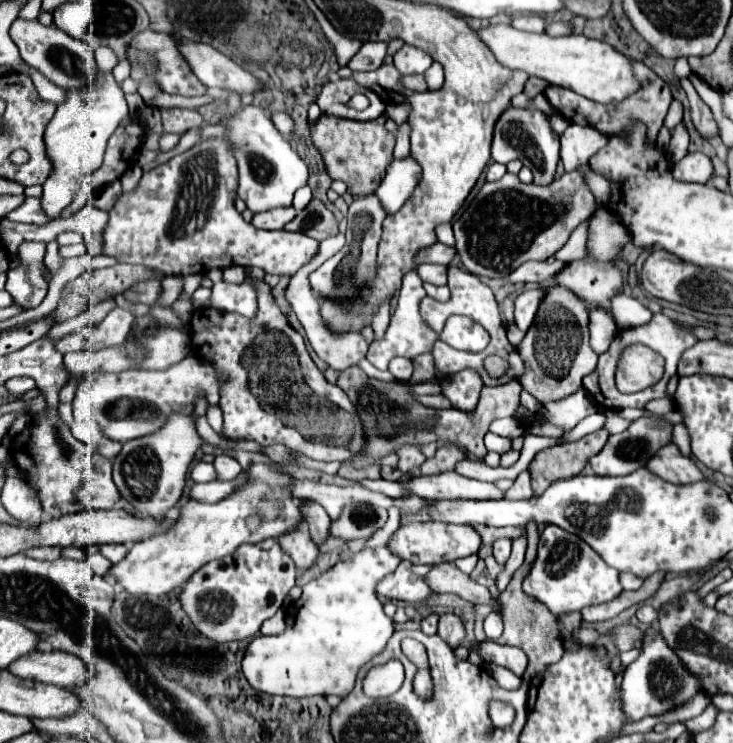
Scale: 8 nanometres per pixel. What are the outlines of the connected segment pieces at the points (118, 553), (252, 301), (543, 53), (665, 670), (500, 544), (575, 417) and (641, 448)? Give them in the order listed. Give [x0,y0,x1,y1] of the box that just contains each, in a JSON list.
[[99,544,127,564],[207,270,257,318],[477,24,639,104],[623,630,701,720],[493,538,511,564],[533,388,597,432],[589,416,673,476]]

